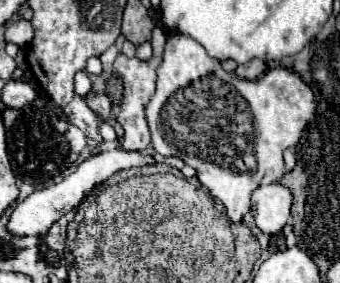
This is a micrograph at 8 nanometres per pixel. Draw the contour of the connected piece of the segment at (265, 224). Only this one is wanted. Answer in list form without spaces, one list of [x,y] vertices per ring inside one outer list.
[[[280,183],[260,185],[252,197],[252,215],[260,231],[276,235],[290,219],[292,211],[292,193]]]

